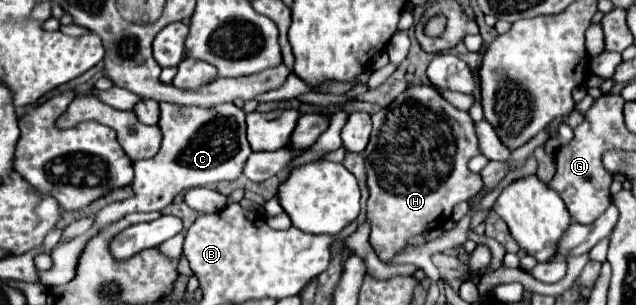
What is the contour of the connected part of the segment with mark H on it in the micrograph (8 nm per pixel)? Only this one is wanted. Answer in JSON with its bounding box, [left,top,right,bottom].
[363,86,483,260]

